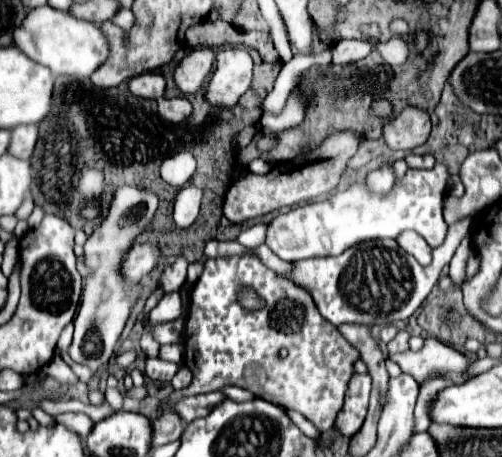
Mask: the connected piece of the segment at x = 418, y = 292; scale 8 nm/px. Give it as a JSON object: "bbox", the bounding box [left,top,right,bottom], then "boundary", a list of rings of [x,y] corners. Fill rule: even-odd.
{"bbox":[289,218,471,326],"boundary":[[[471,218],[449,228],[449,238],[443,246],[433,250],[433,260],[429,266],[421,266],[413,256],[399,248],[395,240],[369,240],[347,248],[339,256],[311,258],[293,264],[289,276],[291,282],[303,286],[315,300],[321,316],[333,326],[341,324],[369,324],[369,326],[391,326],[413,316],[421,302],[429,296],[431,288],[437,284],[439,274],[445,264],[449,264],[459,242],[469,236]]]}

